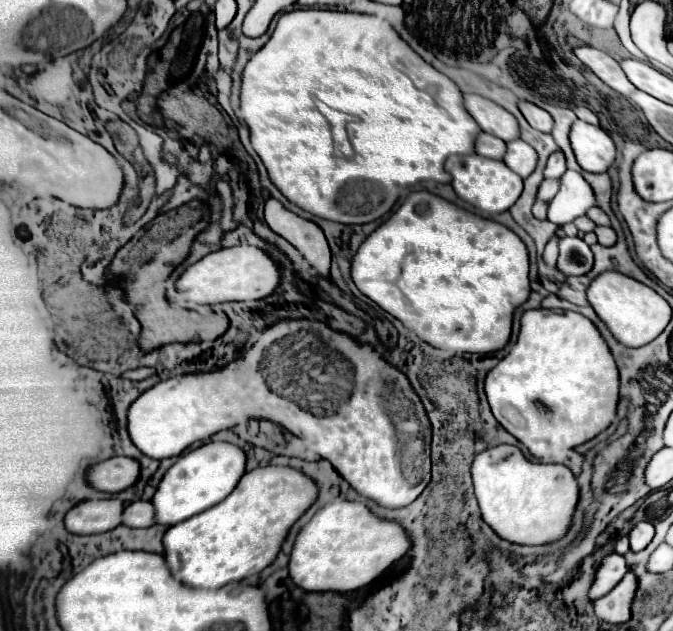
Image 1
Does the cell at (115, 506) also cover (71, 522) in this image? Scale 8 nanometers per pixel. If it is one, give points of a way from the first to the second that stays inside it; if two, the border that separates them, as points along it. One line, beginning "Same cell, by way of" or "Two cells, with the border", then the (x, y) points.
Same cell, by way of (93, 513)

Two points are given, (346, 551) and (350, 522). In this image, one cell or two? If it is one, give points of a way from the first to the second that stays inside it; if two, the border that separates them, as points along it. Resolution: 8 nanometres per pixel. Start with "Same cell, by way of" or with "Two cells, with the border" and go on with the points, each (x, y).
Same cell, by way of (345, 537)

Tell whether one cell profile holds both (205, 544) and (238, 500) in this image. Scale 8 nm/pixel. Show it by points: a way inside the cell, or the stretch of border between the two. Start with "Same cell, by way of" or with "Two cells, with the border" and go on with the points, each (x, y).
Same cell, by way of (205, 541), (228, 512)

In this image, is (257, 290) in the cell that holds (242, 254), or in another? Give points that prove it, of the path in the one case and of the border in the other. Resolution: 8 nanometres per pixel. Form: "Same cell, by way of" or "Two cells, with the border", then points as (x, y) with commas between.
Same cell, by way of (242, 276)

